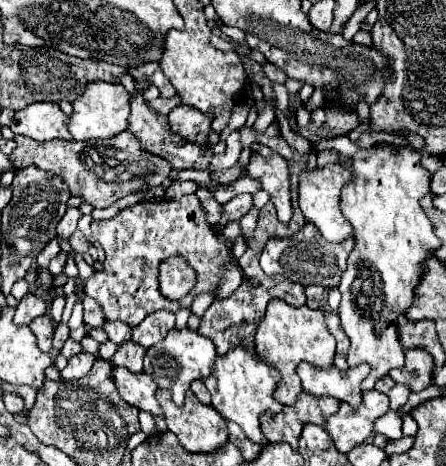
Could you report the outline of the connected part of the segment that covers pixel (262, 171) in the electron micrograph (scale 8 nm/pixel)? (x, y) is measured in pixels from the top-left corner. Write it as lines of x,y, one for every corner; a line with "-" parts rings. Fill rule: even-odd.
252,144
250,148
252,156
246,166
246,172
250,178
260,180
262,190
270,194
270,202
278,210
278,220
282,224
288,224
292,218
288,164
278,152
266,148
264,144

